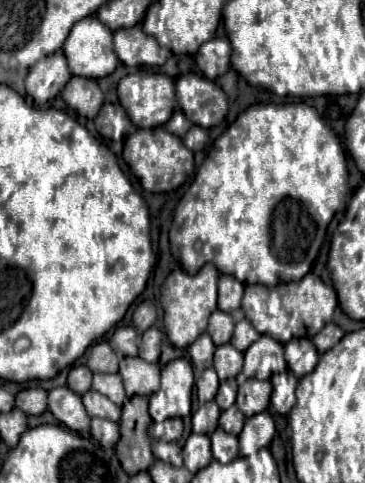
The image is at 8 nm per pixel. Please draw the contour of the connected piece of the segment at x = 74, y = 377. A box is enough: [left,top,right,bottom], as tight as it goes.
[68,365,92,395]

